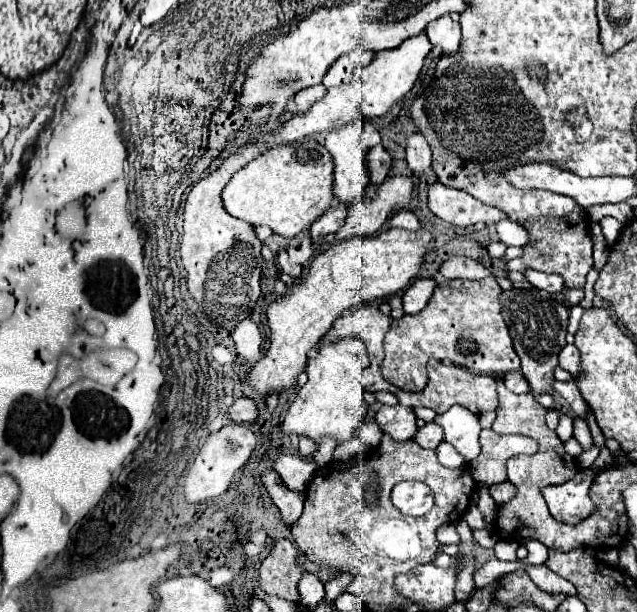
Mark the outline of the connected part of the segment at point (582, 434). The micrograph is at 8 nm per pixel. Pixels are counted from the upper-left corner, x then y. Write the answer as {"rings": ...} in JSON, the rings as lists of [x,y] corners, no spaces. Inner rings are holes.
{"rings":[[[575,417],[573,427],[575,427],[575,439],[581,443],[581,447],[583,447],[585,451],[587,451],[587,449],[591,449],[591,445],[593,445],[593,437],[589,435],[589,427],[587,427],[585,419]]]}

